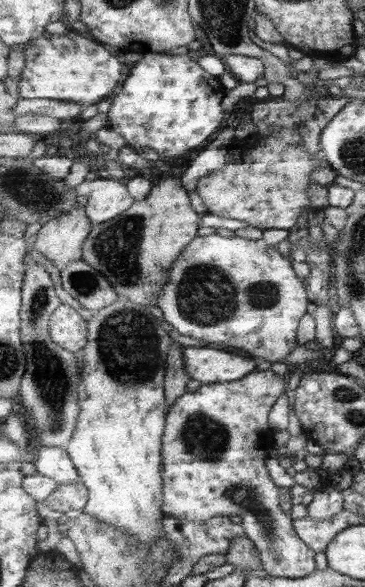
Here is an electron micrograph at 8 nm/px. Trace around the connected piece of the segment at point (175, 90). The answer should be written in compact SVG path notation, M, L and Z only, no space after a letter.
M148 52L134 63L123 87L112 97L108 126L124 137L132 149L150 147L162 158L178 157L203 147L224 121L222 99L227 89L218 76L202 69L188 55Z

